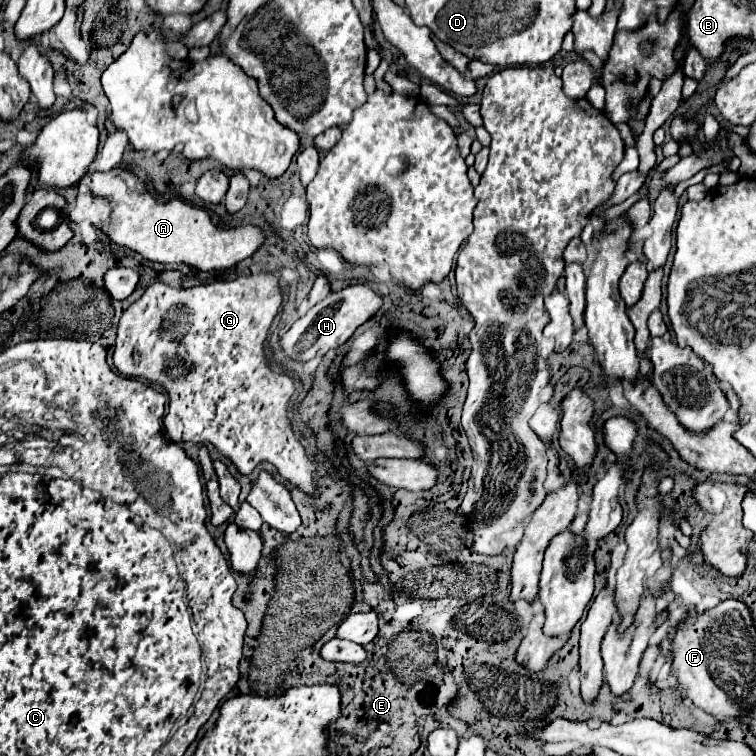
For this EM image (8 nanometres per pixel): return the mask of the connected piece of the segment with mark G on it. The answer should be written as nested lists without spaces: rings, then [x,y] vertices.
[[[256,273],[234,281],[216,281],[190,289],[172,289],[170,285],[154,283],[122,313],[112,359],[122,375],[140,381],[146,379],[166,391],[170,413],[164,417],[164,427],[174,443],[212,443],[238,467],[240,473],[252,473],[260,461],[270,461],[284,479],[312,495],[312,475],[316,467],[308,459],[302,443],[294,437],[290,419],[286,417],[286,405],[296,391],[296,383],[288,375],[270,371],[262,353],[262,343],[280,303],[282,293],[278,279],[272,273]]]

